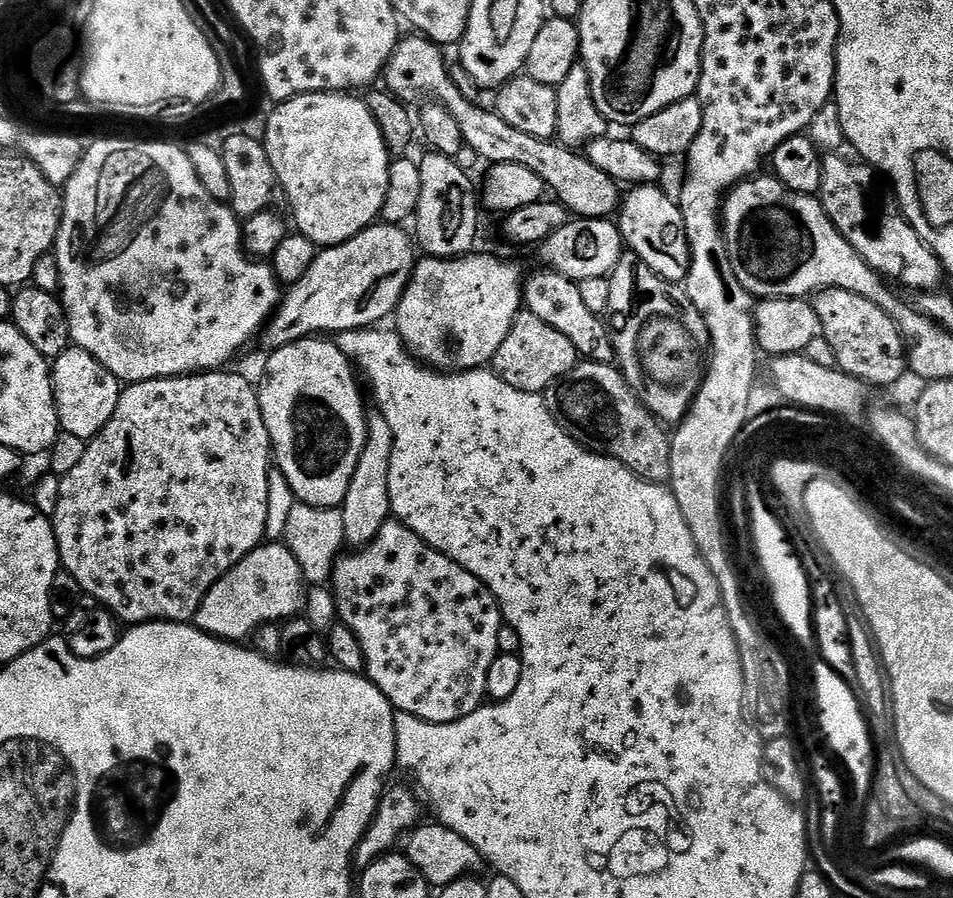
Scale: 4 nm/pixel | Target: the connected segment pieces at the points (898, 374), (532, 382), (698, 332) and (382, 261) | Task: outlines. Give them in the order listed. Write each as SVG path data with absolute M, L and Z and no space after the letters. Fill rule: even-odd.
M826 288L815 293L814 307L820 323L820 335L826 338L830 350L834 350L836 367L840 371L868 386L896 384L906 376L904 340L896 323L881 308L841 288Z
M524 310L510 326L506 338L502 338L502 346L498 346L490 368L502 378L502 382L514 386L514 390L543 394L577 363L578 353L574 350L574 342L570 342L566 334L558 334L554 326L546 326L542 318L534 318L534 314Z
M631 250L625 251L620 257L608 276L608 281L610 306L606 313L606 327L615 363L626 383L631 386L633 394L644 403L652 416L665 425L679 425L698 394L710 360L706 322L681 285L666 282L658 274L654 274L654 270L650 270L650 266L646 266L646 262L642 262L642 258L635 256Z
M377 222L338 246L317 251L306 274L283 293L279 308L262 329L268 350L317 334L370 328L384 322L387 316L389 319L400 304L412 269L418 263L413 237L404 231L403 227Z

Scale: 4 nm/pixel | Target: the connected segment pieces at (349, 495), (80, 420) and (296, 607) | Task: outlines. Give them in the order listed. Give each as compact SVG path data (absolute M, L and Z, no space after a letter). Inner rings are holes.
M369 415L367 421L368 431L364 438L362 458L358 458L358 466L354 466L354 478L350 478L350 490L346 490L346 498L339 507L344 527L344 543L356 550L372 543L378 530L392 516L388 487L390 486L390 454L394 450L394 438L383 416Z
M69 346L62 354L55 356L50 371L60 431L74 434L74 438L82 438L85 442L91 440L103 430L106 422L110 422L110 418L114 418L122 391L121 381L89 352L75 346Z
M261 543L230 571L210 586L194 617L195 627L219 640L244 642L264 624L280 624L295 617L302 608L306 581L298 562L284 543Z

